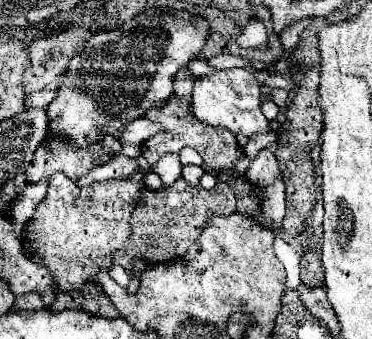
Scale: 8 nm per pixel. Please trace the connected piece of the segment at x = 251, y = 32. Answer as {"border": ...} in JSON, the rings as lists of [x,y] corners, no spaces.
{"border":[[[252,20],[246,30],[238,36],[238,46],[242,48],[266,48],[266,28],[262,22]]]}

